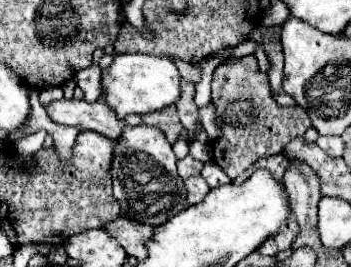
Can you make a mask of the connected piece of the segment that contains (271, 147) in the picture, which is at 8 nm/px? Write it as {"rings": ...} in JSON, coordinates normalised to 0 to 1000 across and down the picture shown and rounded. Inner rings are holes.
{"rings":[[[704,206],[692,221],[658,221],[613,266],[601,386],[613,393],[618,468],[630,476],[630,513],[613,536],[607,610],[624,618],[658,670],[670,670],[732,596],[806,573],[812,543],[829,521],[869,506],[869,491],[886,476],[880,431],[858,401],[801,401],[772,371],[766,288],[738,258],[721,206]],[[704,378],[709,431],[698,431]]]}

